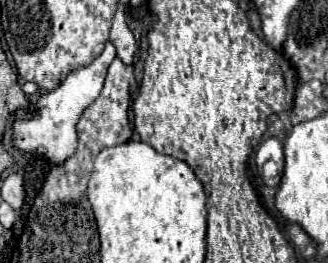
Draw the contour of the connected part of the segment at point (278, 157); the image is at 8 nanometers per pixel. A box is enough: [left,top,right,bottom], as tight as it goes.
[257,137,285,173]

